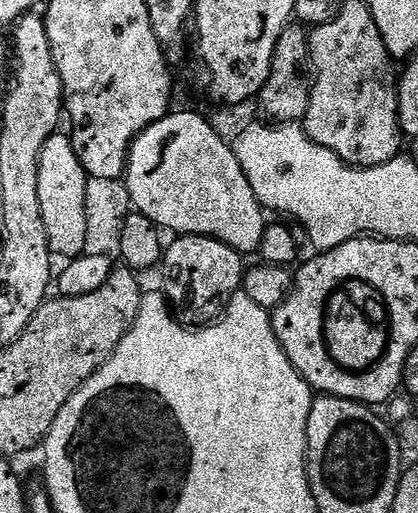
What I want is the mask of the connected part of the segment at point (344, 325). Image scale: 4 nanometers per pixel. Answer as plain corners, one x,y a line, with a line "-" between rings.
339,278
339,282
327,290
327,298
323,298
323,314
319,314
319,346
323,346
323,354
331,358
331,366
343,370
343,374
363,378
363,374
371,374
371,370
391,354
391,342
395,342
395,314
391,314
387,294
383,294
371,278

